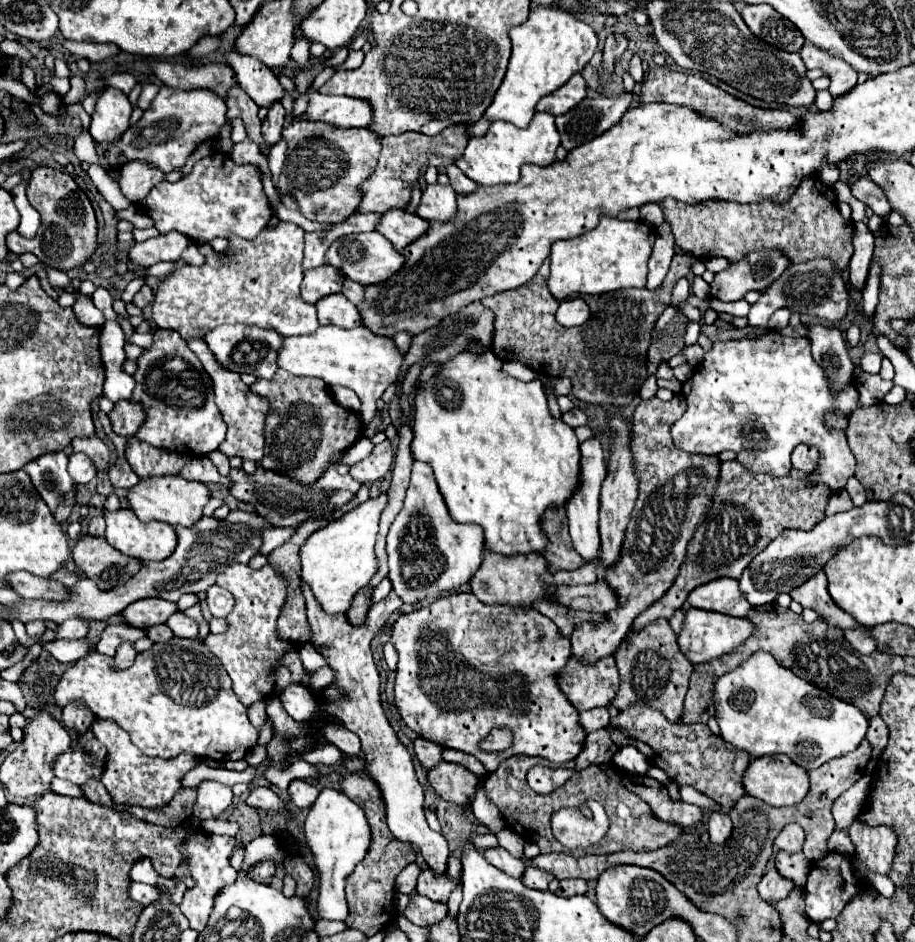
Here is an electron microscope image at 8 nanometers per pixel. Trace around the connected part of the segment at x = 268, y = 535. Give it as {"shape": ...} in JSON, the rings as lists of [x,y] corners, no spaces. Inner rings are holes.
{"shape":[[[263,528],[263,534],[261,534],[263,544],[259,548],[259,554],[269,556],[271,550],[275,550],[281,544],[285,544],[293,536],[295,530],[297,528]]]}

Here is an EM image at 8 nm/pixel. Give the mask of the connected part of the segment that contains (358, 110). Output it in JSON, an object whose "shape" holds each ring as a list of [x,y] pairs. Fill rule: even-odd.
{"shape":[[[309,84],[309,96],[307,96],[307,120],[311,122],[325,122],[325,124],[331,124],[335,128],[363,128],[371,122],[371,106],[363,100],[357,100],[357,98],[347,98],[347,96],[325,96],[325,94],[319,94],[319,92],[313,92],[311,90],[311,84]]]}

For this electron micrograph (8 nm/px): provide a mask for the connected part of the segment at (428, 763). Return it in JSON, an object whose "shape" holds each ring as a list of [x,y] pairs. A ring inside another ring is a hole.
{"shape":[[[415,738],[415,754],[419,762],[429,770],[441,762],[441,746],[425,740],[425,738]]]}

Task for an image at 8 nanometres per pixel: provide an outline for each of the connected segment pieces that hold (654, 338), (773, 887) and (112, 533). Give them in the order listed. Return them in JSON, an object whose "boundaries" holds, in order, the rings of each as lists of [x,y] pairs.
{"boundaries":[[[[665,308],[665,312],[659,316],[651,334],[651,346],[647,350],[647,372],[651,376],[657,372],[659,362],[669,362],[683,350],[687,322],[689,320],[677,308]]],[[[775,868],[773,870],[767,870],[765,876],[761,878],[759,882],[759,894],[765,898],[765,900],[781,900],[785,898],[791,890],[793,890],[793,882],[783,878]]],[[[125,508],[125,510],[117,510],[117,512],[107,512],[105,514],[105,522],[107,522],[107,532],[105,538],[107,542],[119,550],[125,556],[131,556],[139,562],[149,562],[149,560],[165,560],[169,558],[169,554],[175,550],[177,546],[177,534],[175,528],[163,522],[139,522],[135,518],[135,514]]]]}

